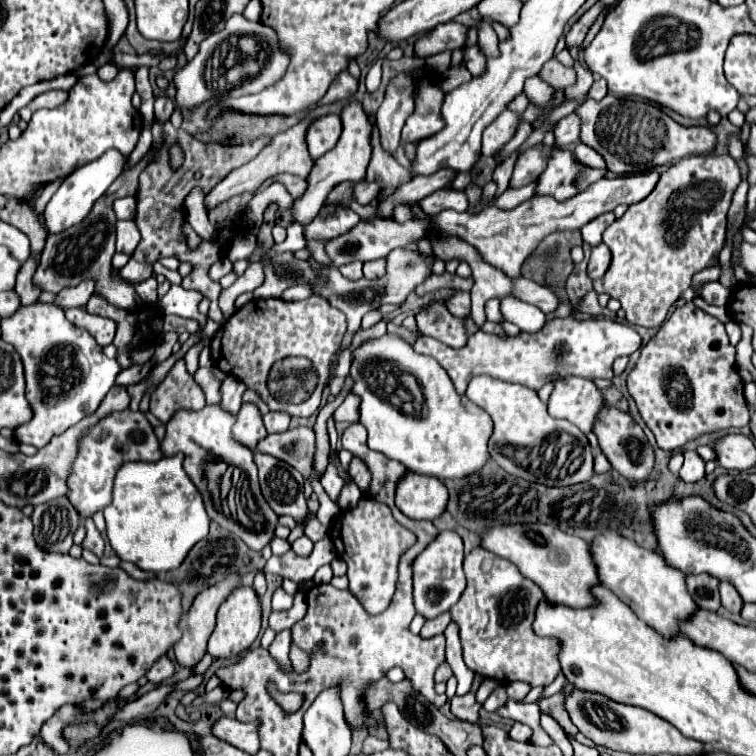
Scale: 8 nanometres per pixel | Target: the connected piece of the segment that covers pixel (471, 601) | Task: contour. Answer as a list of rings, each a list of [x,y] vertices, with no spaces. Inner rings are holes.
[[[474,548],[464,558],[464,574],[468,586],[450,614],[452,622],[458,624],[466,666],[482,678],[492,678],[500,684],[552,684],[560,674],[558,640],[540,638],[532,632],[534,608],[538,606],[538,600],[546,598],[544,592],[534,582],[526,580],[510,560],[504,560],[484,548]]]

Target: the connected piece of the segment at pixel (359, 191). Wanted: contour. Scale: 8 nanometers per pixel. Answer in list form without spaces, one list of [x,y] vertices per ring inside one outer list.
[[[364,178],[364,180],[360,180],[360,182],[356,182],[356,184],[352,186],[352,196],[354,196],[354,200],[356,200],[358,204],[362,204],[362,206],[372,204],[372,202],[378,200],[378,196],[380,196],[380,184],[378,184],[378,182],[368,182],[368,180]]]

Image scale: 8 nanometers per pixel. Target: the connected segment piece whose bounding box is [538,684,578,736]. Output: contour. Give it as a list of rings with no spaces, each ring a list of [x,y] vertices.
[[[566,684],[562,692],[554,694],[554,696],[548,698],[548,700],[542,700],[542,702],[538,704],[538,708],[540,708],[542,714],[552,716],[552,718],[562,726],[562,730],[564,730],[568,736],[576,736],[578,728],[574,728],[574,724],[570,722],[570,716],[566,716],[566,710],[562,708],[562,696],[566,696],[566,692],[570,692],[570,688],[572,688],[572,686]]]

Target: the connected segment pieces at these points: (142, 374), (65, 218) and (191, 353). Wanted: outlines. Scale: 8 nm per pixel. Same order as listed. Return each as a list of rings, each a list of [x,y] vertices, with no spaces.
[[[146,362],[146,364],[138,364],[138,366],[132,366],[132,368],[128,368],[128,370],[122,370],[120,372],[120,376],[116,378],[116,384],[118,386],[130,386],[130,384],[138,384],[140,380],[144,380],[146,378],[146,374],[150,372],[150,362]]]
[[[110,150],[110,152],[106,152],[104,156],[100,156],[98,160],[88,162],[88,164],[84,164],[82,168],[74,170],[74,172],[70,174],[70,178],[66,178],[64,184],[56,190],[56,194],[52,196],[52,200],[48,202],[48,206],[46,206],[46,210],[44,210],[44,220],[46,220],[48,232],[50,232],[50,234],[58,234],[58,232],[62,232],[62,230],[68,230],[70,226],[80,224],[80,222],[88,216],[92,204],[94,204],[94,202],[106,192],[106,188],[122,174],[124,164],[126,164],[126,158],[124,158],[120,152]]]
[[[198,344],[198,346],[194,346],[192,350],[188,350],[186,354],[184,354],[184,362],[186,362],[186,370],[194,376],[196,374],[196,370],[198,370],[198,354],[200,354],[200,350],[202,350],[202,344]]]

